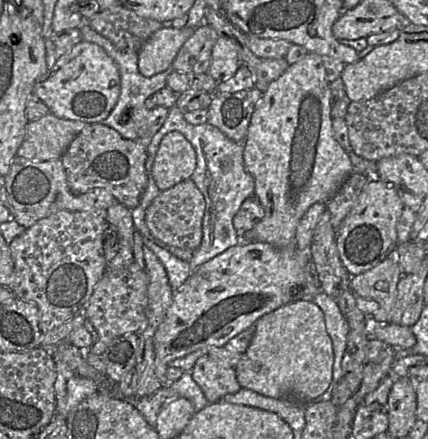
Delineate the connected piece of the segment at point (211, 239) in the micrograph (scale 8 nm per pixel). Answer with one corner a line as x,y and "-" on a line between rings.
177,107
170,108
164,124
153,136
146,148
147,158
145,160
145,169
147,185
139,204
132,209
132,218
135,218
136,224
134,227
143,237
147,239
153,237
146,224
145,216
146,210
160,193
152,175
153,162
162,138
165,134
172,131
181,133
195,149
197,165
191,180
202,192
206,200
206,209
202,221
202,240
188,261
190,267
196,269
226,249
238,245
241,241
248,241
245,234
240,235
234,228
233,218
240,209
243,201
254,195
255,184
253,177
244,168
244,146
242,143
229,139
223,132
209,123
192,125
184,119
184,113

